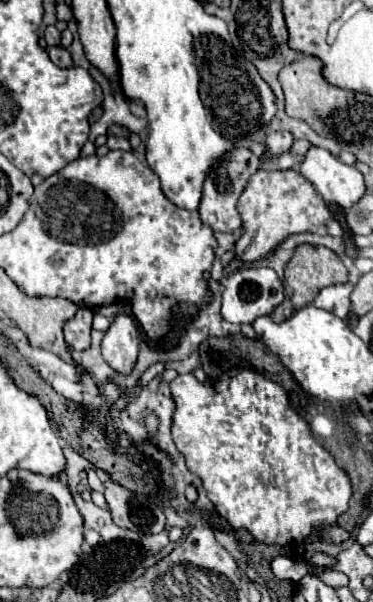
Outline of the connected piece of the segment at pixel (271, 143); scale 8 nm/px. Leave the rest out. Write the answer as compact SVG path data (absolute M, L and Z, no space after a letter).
M277 131L277 133L269 133L267 139L265 139L265 147L267 147L267 153L265 157L277 157L285 151L289 151L289 147L293 145L293 135L289 131Z

